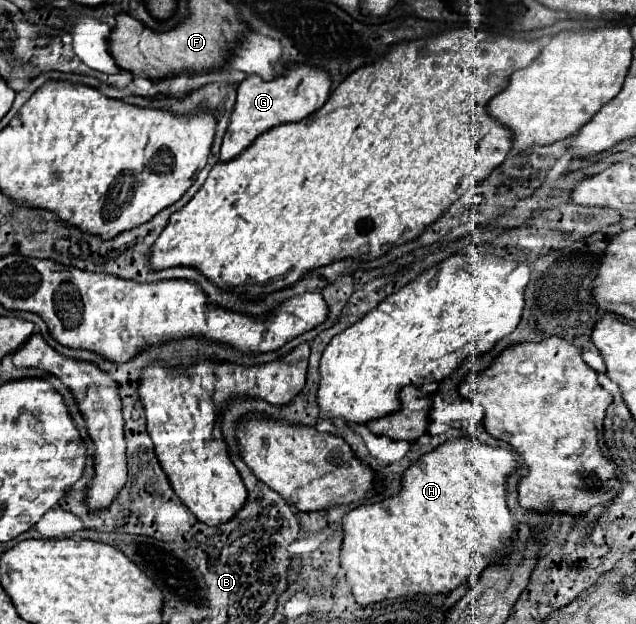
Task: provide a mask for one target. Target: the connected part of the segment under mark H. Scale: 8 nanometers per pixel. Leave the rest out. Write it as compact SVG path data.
M449 438L423 454L401 476L401 490L375 504L363 504L343 516L341 568L355 600L365 606L383 598L441 594L461 582L477 578L501 552L515 532L505 504L505 480L517 468L513 452L501 446L479 444L471 438Z

